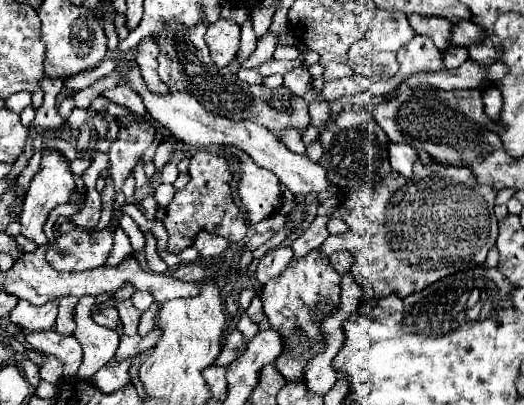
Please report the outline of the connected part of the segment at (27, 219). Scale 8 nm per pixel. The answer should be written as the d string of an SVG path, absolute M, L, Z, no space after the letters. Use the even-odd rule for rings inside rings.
M43 149L43 159L41 159L41 167L39 171L35 173L33 181L31 181L31 187L25 195L25 205L23 205L23 211L19 215L19 223L21 223L21 235L27 237L29 241L33 241L37 247L43 247L49 243L45 231L43 231L43 225L49 217L49 213L57 207L57 205L63 205L69 201L69 195L73 191L75 183L73 183L73 175L69 171L69 161L63 159L63 155L55 149Z

